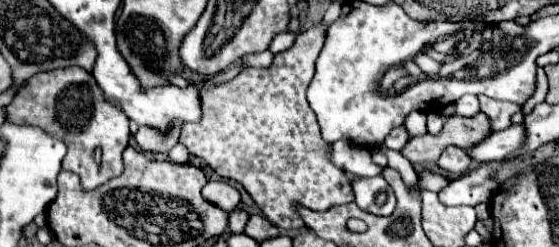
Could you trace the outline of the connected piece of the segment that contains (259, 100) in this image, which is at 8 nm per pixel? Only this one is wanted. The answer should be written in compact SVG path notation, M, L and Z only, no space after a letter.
M317 24L305 32L299 32L295 44L275 54L275 62L269 68L245 68L231 82L223 86L215 86L201 92L201 110L203 122L185 124L185 132L181 132L179 142L187 146L189 154L203 158L221 178L229 178L239 182L255 200L255 204L263 210L269 222L279 228L301 228L303 220L295 212L293 204L299 202L311 210L329 210L337 204L353 202L351 182L343 176L343 172L333 166L325 154L327 144L319 134L319 124L315 112L307 102L307 88L315 74L315 60L323 48L325 30L323 24Z

